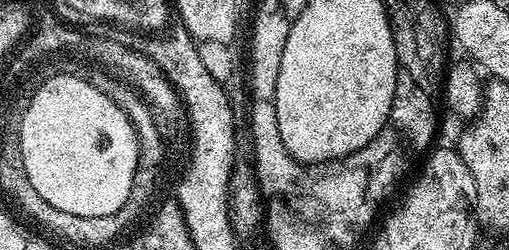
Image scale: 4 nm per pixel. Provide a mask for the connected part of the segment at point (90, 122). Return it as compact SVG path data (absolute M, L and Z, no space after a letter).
M50 81L46 89L41 89L41 97L33 100L33 110L26 116L25 134L22 135L21 150L23 151L23 167L27 167L27 179L31 179L31 187L51 203L51 207L57 207L60 211L70 212L71 215L79 216L111 216L117 213L125 205L123 195L129 190L129 173L131 171L131 149L134 147L133 133L130 132L129 125L109 100L101 97L100 93L92 92L90 88L83 87L81 81Z

